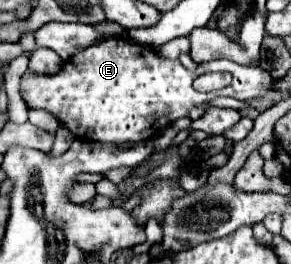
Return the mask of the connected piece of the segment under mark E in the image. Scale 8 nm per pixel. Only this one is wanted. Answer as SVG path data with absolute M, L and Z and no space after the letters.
M106 37L68 59L56 75L26 73L20 87L30 107L50 111L78 139L82 131L82 137L110 145L156 137L166 125L186 117L192 107L206 105L218 95L250 101L274 89L272 75L262 67L246 67L220 59L216 65L210 65L210 71L232 73L232 83L220 91L198 93L192 87L196 73L186 71L180 61L166 59L132 39Z

